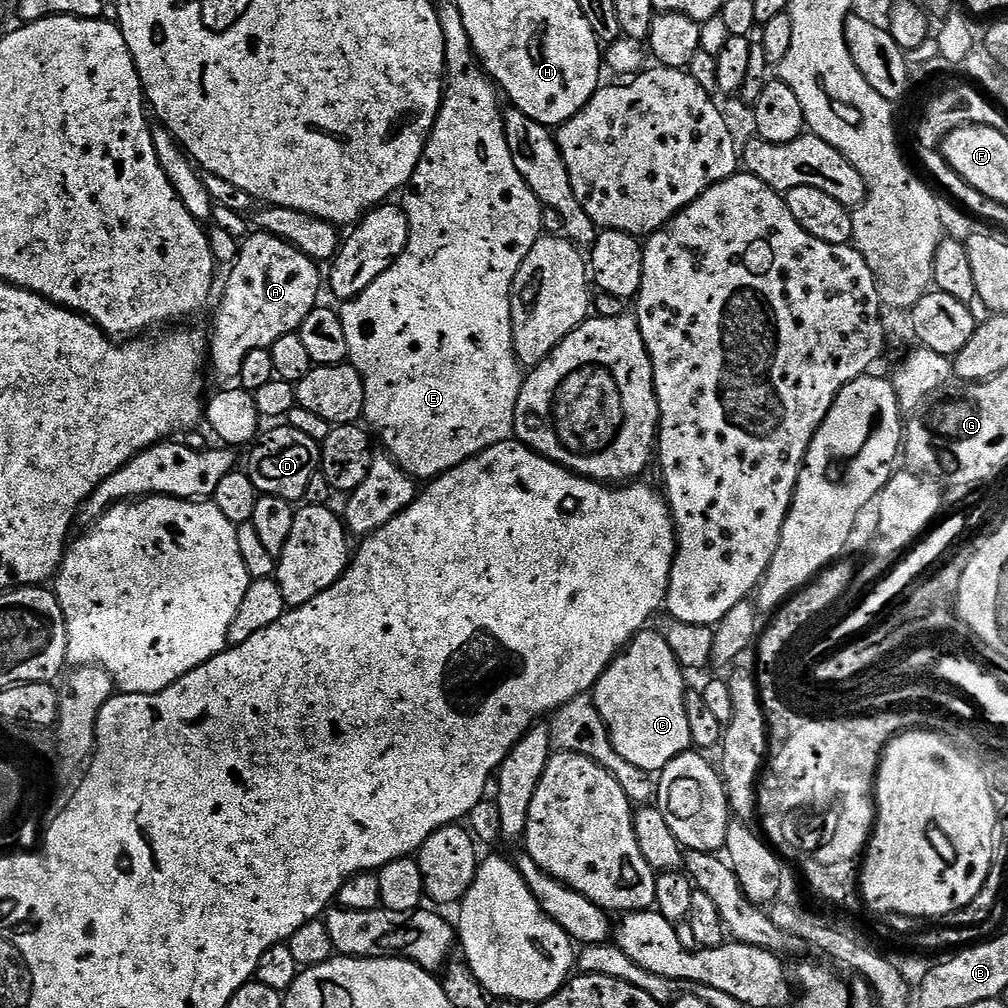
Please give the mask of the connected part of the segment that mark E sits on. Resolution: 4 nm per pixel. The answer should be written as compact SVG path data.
M455 2L444 5L441 3L436 13L444 35L446 87L444 100L440 103L440 112L436 116L436 124L428 134L428 144L424 147L422 158L402 192L402 207L408 219L406 250L402 250L402 254L392 263L390 270L386 270L386 274L374 278L374 282L370 282L370 286L366 286L366 290L360 296L343 301L338 308L342 331L346 334L347 363L356 368L360 377L364 379L363 419L368 420L367 427L375 433L378 440L380 435L380 440L384 443L383 451L395 460L402 471L420 482L431 481L443 472L449 472L454 466L486 451L490 446L513 439L516 430L514 410L518 406L518 394L524 384L524 376L520 359L516 357L512 337L512 283L522 262L526 262L526 254L530 254L534 242L538 242L545 231L544 208L540 199L530 190L530 186L526 186L522 174L518 174L518 166L514 166L514 158L510 158L510 146L506 146L504 112L502 107L500 108L501 97L498 95L497 85L478 67L472 43L466 34L466 26L462 26L462 14Z

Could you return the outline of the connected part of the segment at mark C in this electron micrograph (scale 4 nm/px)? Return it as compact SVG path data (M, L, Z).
M641 630L628 647L598 678L595 701L602 721L609 728L614 750L633 766L659 774L674 758L693 747L690 722L686 722L685 669L674 658L659 631Z

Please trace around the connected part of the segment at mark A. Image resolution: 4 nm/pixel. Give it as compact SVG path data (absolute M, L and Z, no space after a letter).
M253 231L243 237L238 258L227 269L228 281L224 284L224 297L220 300L220 309L216 312L216 321L210 332L210 368L220 376L236 378L242 370L243 360L251 351L272 349L283 335L299 333L302 322L306 322L306 314L316 307L322 292L322 268L317 261L299 252L294 246L287 244L269 232Z

